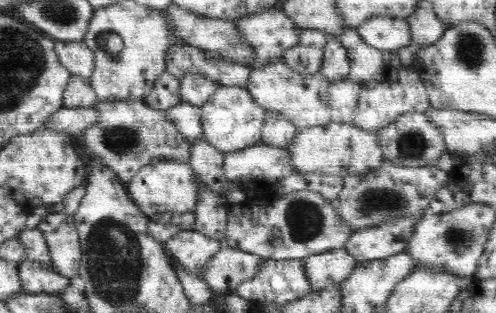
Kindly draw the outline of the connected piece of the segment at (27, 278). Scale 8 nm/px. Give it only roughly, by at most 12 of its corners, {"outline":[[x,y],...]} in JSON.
{"outline":[[26,259],[19,264],[24,293],[56,293],[72,277],[53,265]]}

